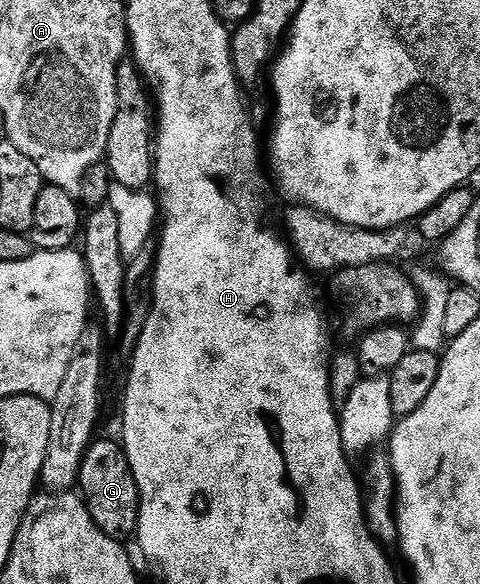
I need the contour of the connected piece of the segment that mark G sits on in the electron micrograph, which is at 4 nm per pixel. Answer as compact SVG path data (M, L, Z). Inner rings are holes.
M94 439L89 444L89 450L83 455L77 485L95 527L103 531L103 535L125 543L128 542L128 537L130 540L136 534L141 496L135 483L135 475L131 471L131 463L125 454L124 444L120 440Z

